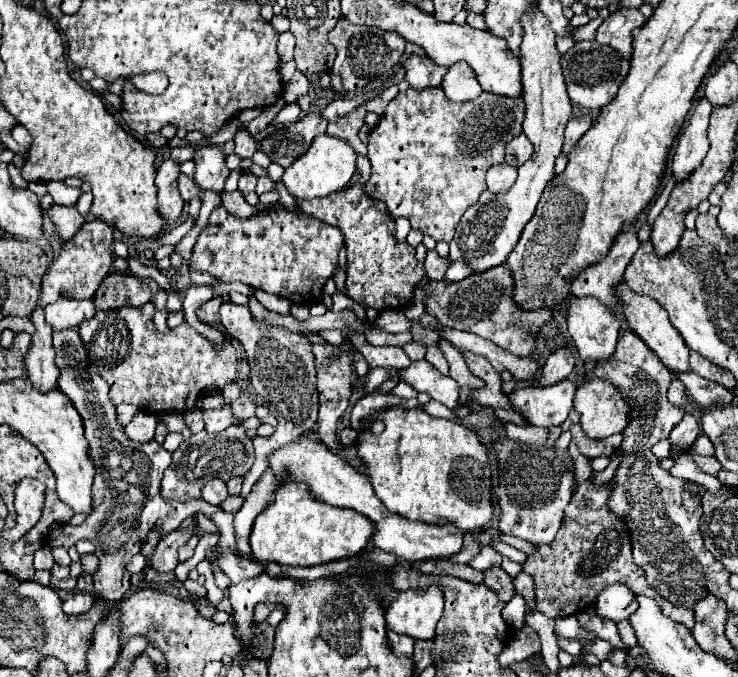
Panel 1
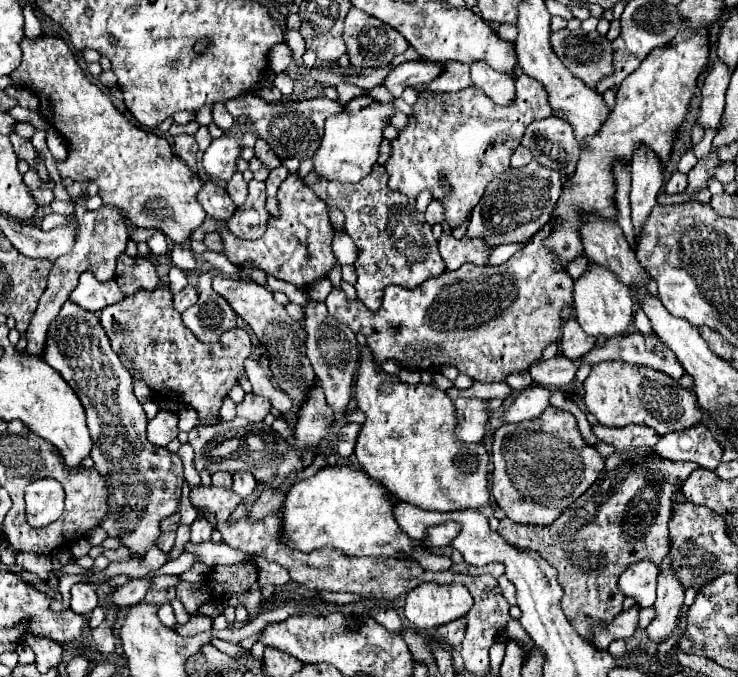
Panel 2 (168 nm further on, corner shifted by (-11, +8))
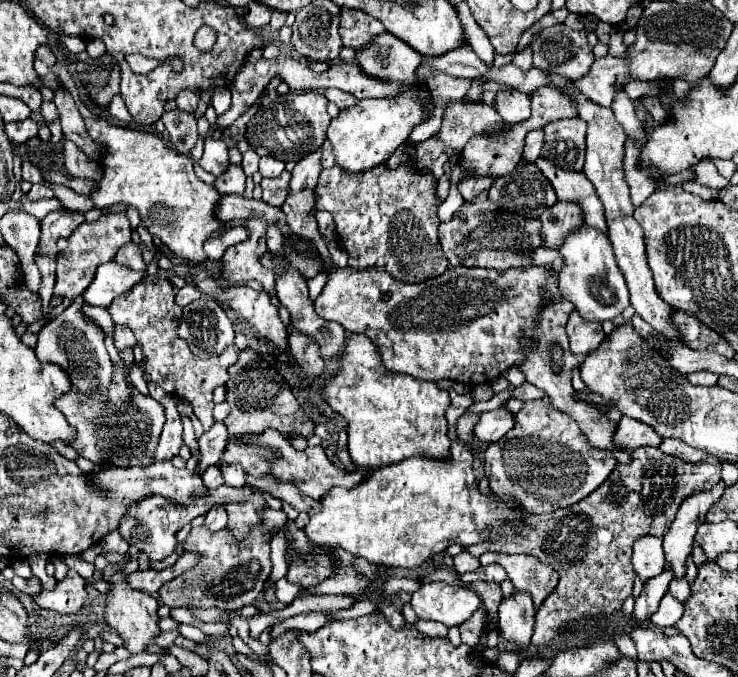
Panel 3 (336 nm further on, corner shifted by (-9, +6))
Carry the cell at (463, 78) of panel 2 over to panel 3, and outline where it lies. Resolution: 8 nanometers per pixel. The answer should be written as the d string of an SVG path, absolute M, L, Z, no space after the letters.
M488 82L488 84L484 84L484 100L486 100L488 104L492 104L492 102L494 102L494 94L496 94L498 90L512 90L512 88L502 86L500 82Z

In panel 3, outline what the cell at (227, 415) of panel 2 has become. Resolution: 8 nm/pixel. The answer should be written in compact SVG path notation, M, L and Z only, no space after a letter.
M216 422L208 432L204 432L200 438L198 438L198 446L200 446L200 462L196 466L196 474L202 474L208 466L212 464L218 464L224 448L228 446L230 442L230 436L226 432L226 426L222 422Z

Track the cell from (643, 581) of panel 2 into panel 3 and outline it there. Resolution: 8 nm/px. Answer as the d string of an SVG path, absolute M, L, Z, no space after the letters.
M642 536L634 542L634 572L646 582L654 576L658 576L664 570L664 550L662 550L662 538L654 536Z

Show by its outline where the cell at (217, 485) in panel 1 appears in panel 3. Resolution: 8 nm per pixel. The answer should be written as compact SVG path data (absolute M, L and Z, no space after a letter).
M210 466L204 474L202 474L202 480L204 480L204 486L206 488L218 488L218 486L222 486L224 484L224 480L222 480L222 474L220 474L220 468L218 466Z

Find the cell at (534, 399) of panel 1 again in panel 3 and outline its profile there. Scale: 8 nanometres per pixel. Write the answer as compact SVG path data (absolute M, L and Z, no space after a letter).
M498 408L492 412L484 412L474 426L472 434L476 440L492 444L498 442L510 428L514 426L514 414L510 414L506 408Z

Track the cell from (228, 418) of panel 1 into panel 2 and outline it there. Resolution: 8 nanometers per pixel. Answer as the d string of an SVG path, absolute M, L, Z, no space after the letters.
M246 394L246 398L236 406L236 412L250 422L260 422L270 412L270 400L256 394Z

